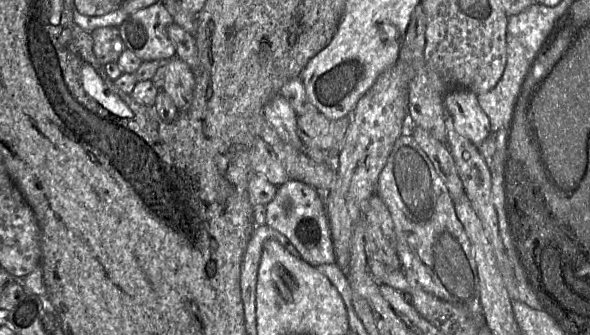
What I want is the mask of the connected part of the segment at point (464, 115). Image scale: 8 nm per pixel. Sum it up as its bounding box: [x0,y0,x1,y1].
[443,88,490,146]

